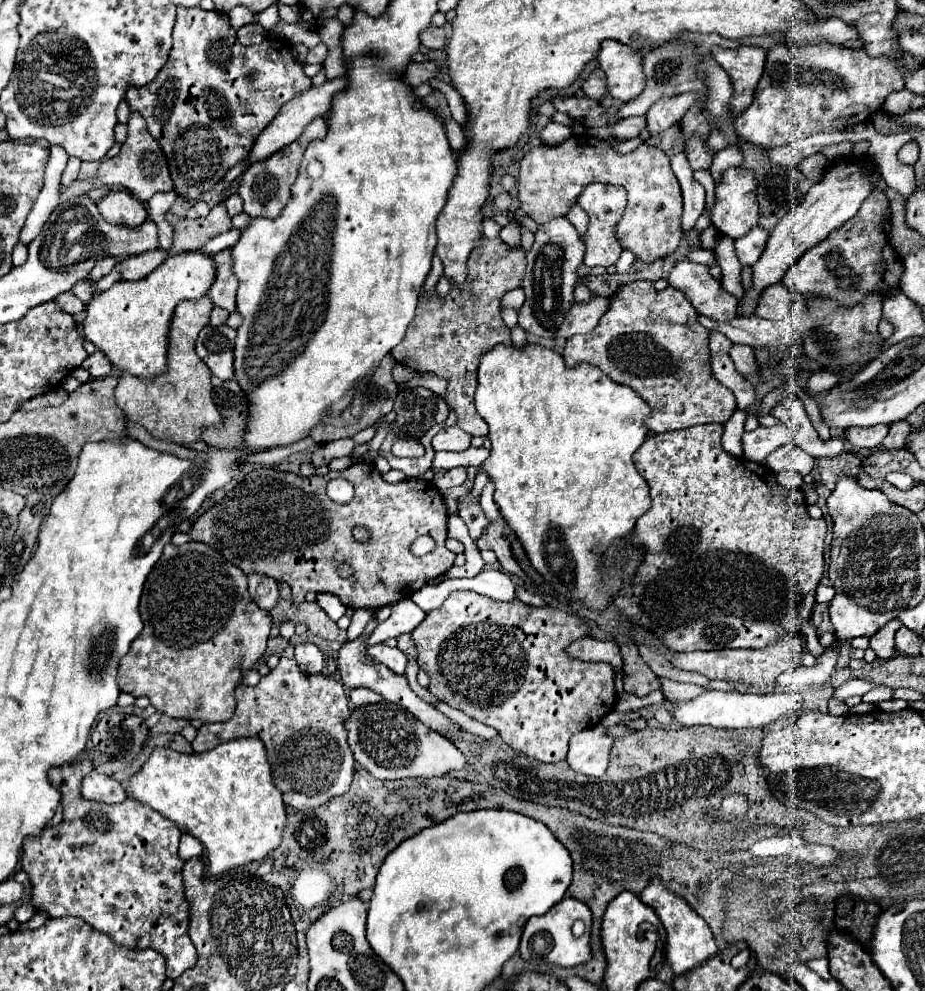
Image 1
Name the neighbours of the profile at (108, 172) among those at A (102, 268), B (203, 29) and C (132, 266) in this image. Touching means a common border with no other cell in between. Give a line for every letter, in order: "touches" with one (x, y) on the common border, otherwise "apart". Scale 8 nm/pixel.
A: apart
B: touches (159, 145)
C: apart

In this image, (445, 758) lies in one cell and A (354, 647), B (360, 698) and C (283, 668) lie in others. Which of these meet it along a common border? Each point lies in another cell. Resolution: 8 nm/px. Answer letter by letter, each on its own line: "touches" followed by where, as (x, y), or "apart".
A: touches (419, 719)
B: touches (367, 704)
C: touches (347, 736)

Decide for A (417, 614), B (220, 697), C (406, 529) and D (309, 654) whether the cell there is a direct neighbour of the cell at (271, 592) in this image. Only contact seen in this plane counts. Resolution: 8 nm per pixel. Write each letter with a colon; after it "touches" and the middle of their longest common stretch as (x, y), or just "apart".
A: apart
B: touches (252, 598)
C: touches (266, 576)
D: apart

